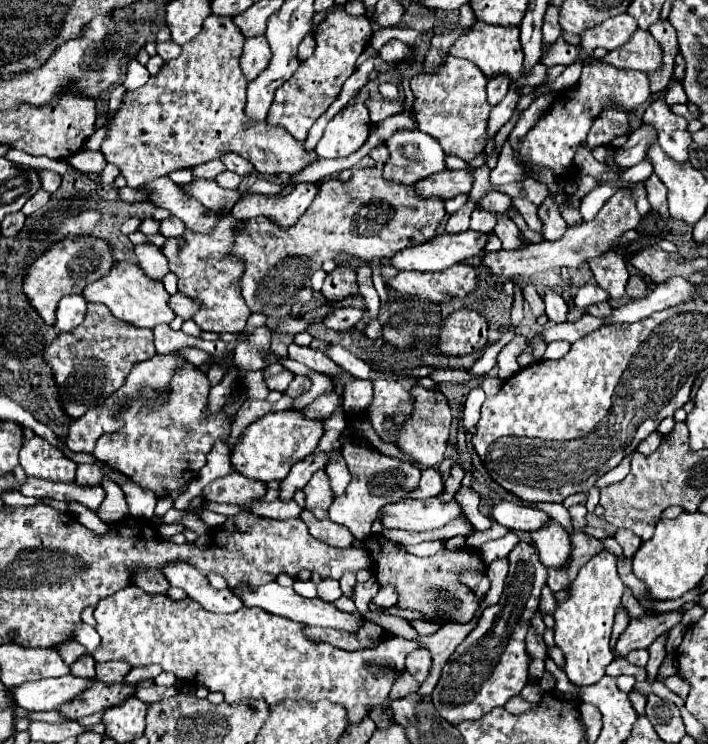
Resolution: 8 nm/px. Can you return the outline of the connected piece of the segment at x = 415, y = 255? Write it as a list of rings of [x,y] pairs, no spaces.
[[[472,229],[456,235],[442,233],[422,245],[402,249],[388,259],[388,265],[398,271],[442,271],[468,257],[480,255],[486,243],[488,233],[478,233]]]

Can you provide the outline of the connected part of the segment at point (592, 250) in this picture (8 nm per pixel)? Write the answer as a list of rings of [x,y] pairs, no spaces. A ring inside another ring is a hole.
[[[618,191],[614,197],[610,197],[604,207],[598,211],[598,215],[582,225],[568,227],[566,233],[556,241],[542,241],[542,243],[530,243],[524,249],[516,251],[498,251],[498,253],[484,253],[484,265],[498,277],[508,279],[512,275],[520,277],[532,277],[542,271],[550,271],[556,267],[570,267],[578,269],[582,263],[588,263],[588,259],[594,259],[602,255],[606,249],[610,249],[618,237],[630,229],[636,229],[640,221],[640,215],[636,211],[636,201],[628,191]]]

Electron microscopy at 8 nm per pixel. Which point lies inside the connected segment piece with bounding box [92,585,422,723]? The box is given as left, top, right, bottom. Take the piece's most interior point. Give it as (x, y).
(250, 653)

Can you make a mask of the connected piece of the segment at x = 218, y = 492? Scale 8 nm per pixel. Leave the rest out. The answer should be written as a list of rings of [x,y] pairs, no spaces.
[[[230,473],[226,477],[220,477],[212,483],[208,483],[202,491],[202,497],[206,501],[246,505],[246,503],[260,499],[264,493],[266,493],[266,483],[250,481],[250,479],[242,477],[240,473]]]

